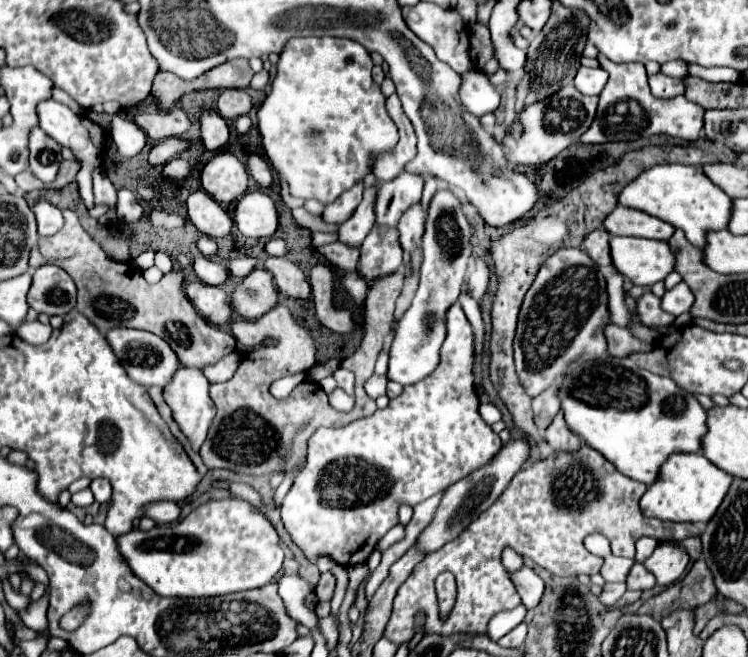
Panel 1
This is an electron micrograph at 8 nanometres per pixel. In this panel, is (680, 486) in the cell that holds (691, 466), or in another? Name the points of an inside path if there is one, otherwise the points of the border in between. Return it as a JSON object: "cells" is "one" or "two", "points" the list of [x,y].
{"cells":"one","points":[[684,476]]}

